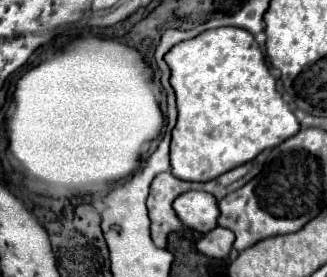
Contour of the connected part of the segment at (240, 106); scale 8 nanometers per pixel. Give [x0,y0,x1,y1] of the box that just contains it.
[166,28,300,182]

